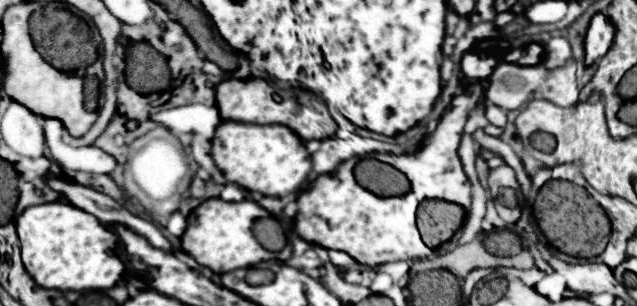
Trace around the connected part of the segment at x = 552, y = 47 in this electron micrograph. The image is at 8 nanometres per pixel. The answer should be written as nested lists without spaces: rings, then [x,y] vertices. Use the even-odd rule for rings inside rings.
[[[555,36],[555,38],[551,38],[551,40],[545,44],[541,64],[543,64],[547,70],[555,70],[555,68],[565,66],[569,58],[571,58],[569,42],[567,42],[565,38],[561,38],[561,36]]]

